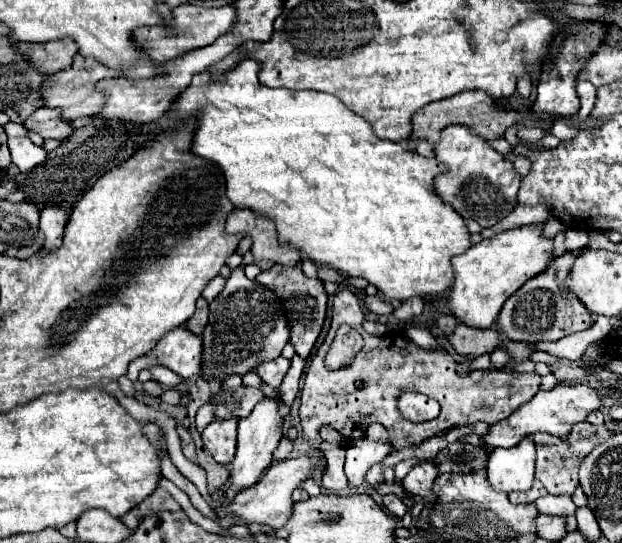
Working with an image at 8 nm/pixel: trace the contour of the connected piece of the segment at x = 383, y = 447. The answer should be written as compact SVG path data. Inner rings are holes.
M359 440L347 448L345 458L345 476L349 480L349 488L361 488L365 482L365 474L373 464L379 464L391 452L389 442L373 442L373 440Z

